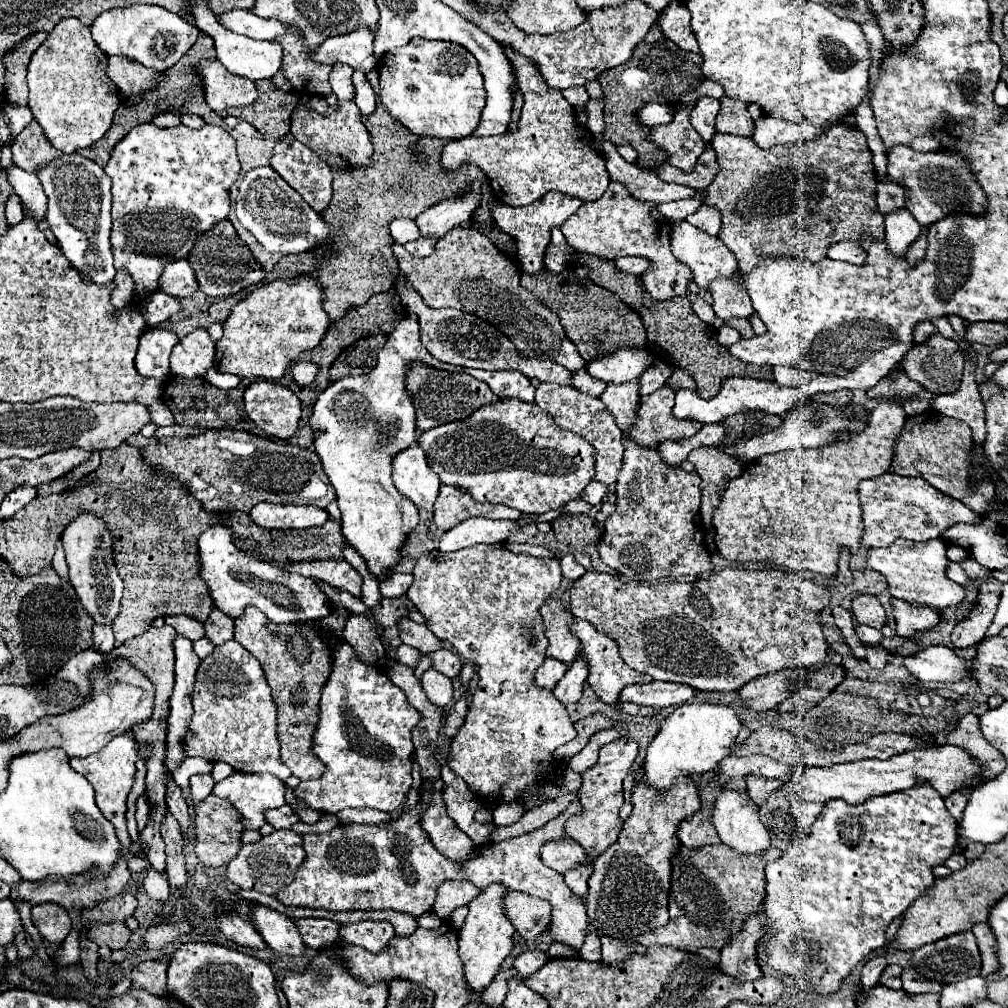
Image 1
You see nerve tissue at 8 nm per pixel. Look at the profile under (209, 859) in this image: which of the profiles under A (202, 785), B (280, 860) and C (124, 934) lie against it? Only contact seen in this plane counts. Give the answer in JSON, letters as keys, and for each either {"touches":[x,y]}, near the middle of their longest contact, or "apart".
{"A":{"touches":[203,799]},"B":{"touches":[236,855]},"C":"apart"}

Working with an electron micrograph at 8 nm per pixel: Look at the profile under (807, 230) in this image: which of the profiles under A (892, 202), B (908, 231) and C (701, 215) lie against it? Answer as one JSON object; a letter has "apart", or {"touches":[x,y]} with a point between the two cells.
{"A":{"touches":[876,199]},"B":{"touches":[884,228]},"C":{"touches":[719,213]}}

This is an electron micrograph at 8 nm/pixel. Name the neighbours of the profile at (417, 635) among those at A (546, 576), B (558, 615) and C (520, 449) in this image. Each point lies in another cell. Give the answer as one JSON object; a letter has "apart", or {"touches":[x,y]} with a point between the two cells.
{"A":{"touches":[433,634]},"B":"apart","C":"apart"}

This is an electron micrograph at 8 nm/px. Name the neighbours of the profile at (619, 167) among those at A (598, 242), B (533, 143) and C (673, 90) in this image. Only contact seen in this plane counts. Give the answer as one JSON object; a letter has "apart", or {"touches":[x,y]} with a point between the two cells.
{"A":{"touches":[632,194]},"B":{"touches":[606,167]},"C":{"touches":[611,143]}}

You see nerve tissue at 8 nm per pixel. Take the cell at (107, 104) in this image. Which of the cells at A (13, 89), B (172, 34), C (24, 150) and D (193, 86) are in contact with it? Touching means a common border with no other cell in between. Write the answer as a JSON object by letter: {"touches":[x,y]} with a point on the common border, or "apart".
{"A":{"touches":[27,68]},"B":{"touches":[97,42]},"C":{"touches":[47,137]},"D":{"touches":[104,133]}}

